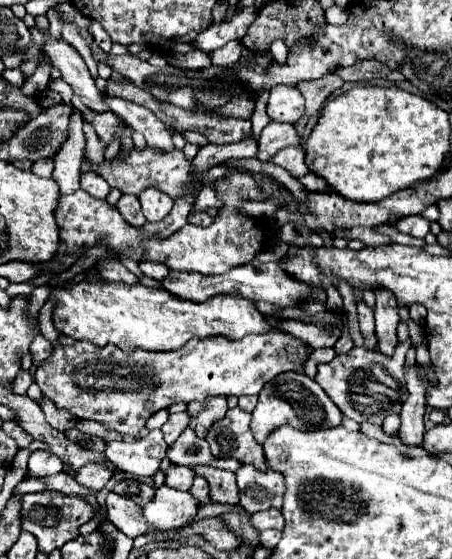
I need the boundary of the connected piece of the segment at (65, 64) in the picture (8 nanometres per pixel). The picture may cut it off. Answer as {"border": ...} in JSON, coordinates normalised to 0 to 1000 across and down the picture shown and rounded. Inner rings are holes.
{"border":[[[80,29],[80,47],[93,50],[102,61],[97,97],[106,97],[119,122],[128,122],[137,129],[137,143],[159,154],[164,168],[186,182],[186,190],[212,204],[243,200],[243,193],[230,182],[230,168],[212,157],[208,140],[199,136],[177,97],[155,79],[146,79],[137,68],[124,68],[124,72],[111,68],[111,61],[102,54],[106,50],[102,29]]]}

